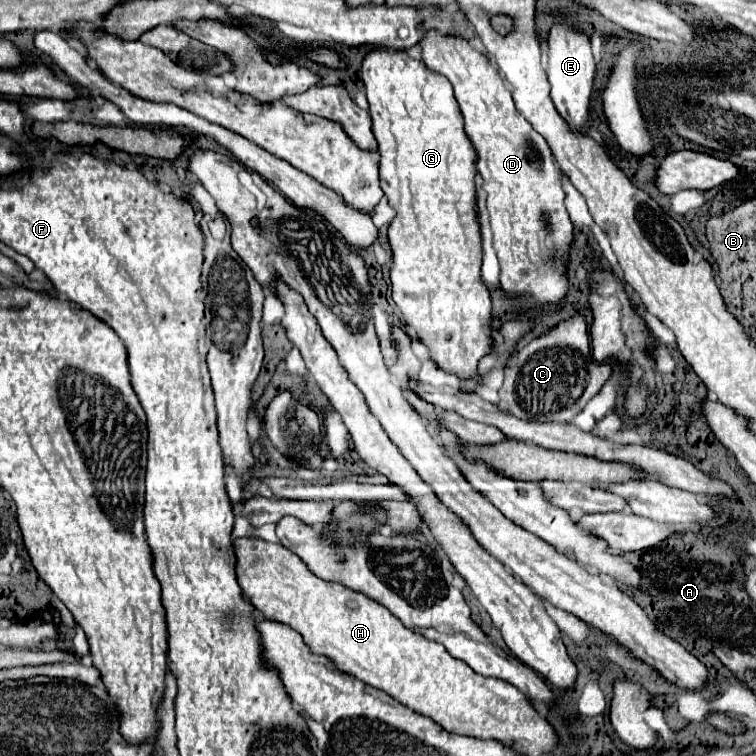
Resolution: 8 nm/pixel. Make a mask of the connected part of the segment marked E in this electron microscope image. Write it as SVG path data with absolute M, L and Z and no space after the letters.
M555 23L549 31L549 85L551 99L555 103L557 113L565 119L567 127L577 133L585 133L589 129L589 101L593 93L593 77L595 63L591 53L591 43L587 35L575 31L573 27L565 27L565 23Z

